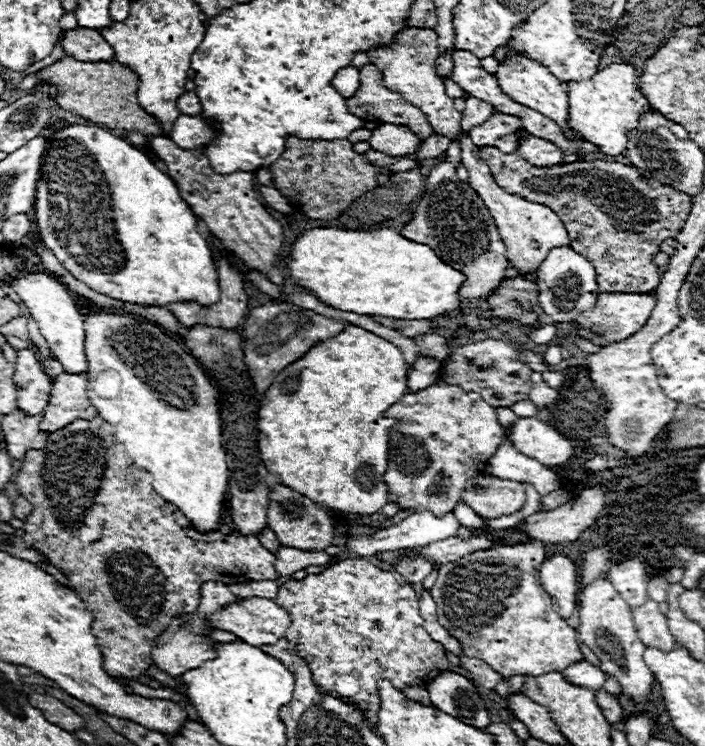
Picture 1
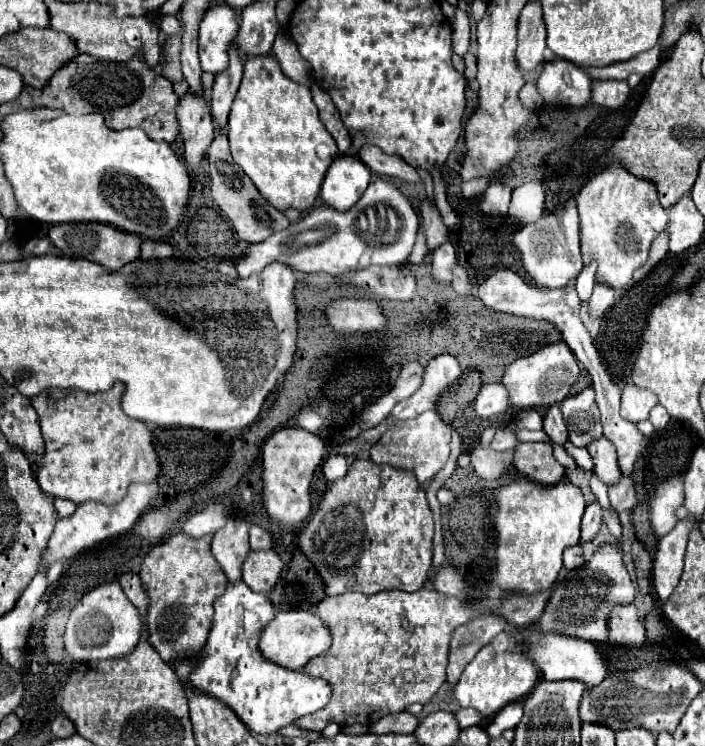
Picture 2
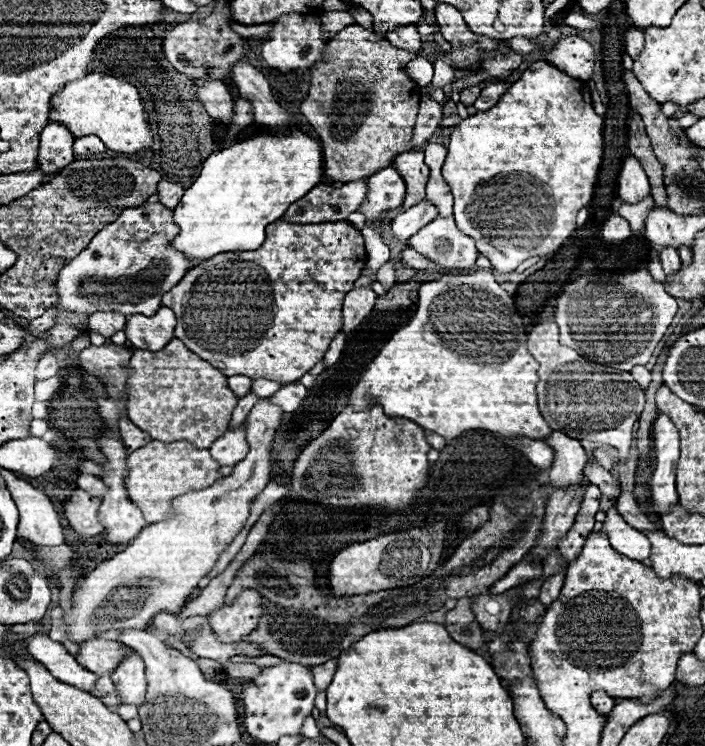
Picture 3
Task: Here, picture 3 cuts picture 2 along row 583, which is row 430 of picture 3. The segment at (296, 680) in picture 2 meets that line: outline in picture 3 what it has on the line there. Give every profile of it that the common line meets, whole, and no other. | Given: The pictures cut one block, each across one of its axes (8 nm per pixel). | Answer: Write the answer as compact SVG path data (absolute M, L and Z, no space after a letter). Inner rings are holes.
M244 428L238 430L228 430L224 436L220 436L212 448L210 454L220 466L234 466L248 454L248 442L244 438Z

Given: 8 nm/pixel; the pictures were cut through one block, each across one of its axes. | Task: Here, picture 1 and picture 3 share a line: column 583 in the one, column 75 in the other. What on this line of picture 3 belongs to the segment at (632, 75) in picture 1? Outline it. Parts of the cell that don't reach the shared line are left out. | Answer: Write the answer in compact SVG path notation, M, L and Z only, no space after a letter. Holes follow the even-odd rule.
M92 72L80 80L68 82L56 94L56 98L52 98L50 120L64 124L74 134L74 138L94 134L106 144L106 148L110 148L114 152L134 154L134 152L150 148L154 144L152 130L146 122L144 106L142 106L136 86L132 86L126 80L106 76L106 74Z

